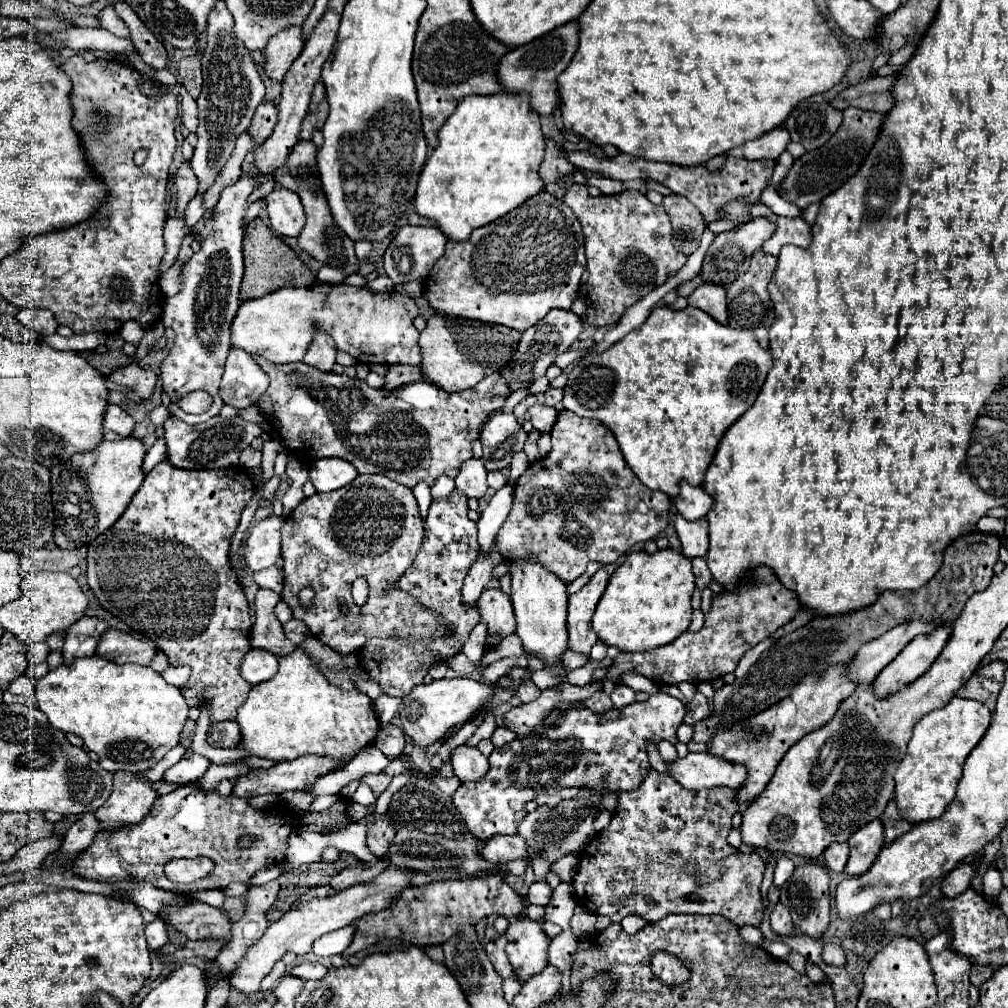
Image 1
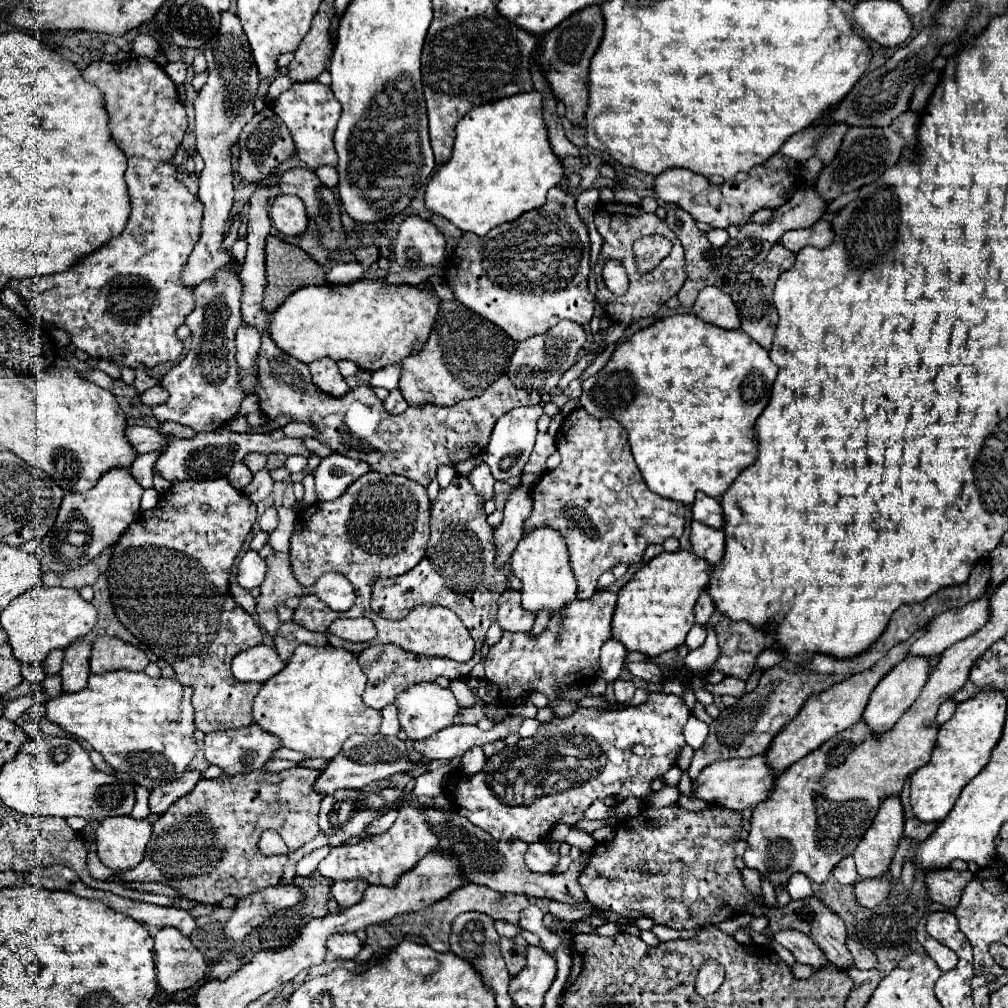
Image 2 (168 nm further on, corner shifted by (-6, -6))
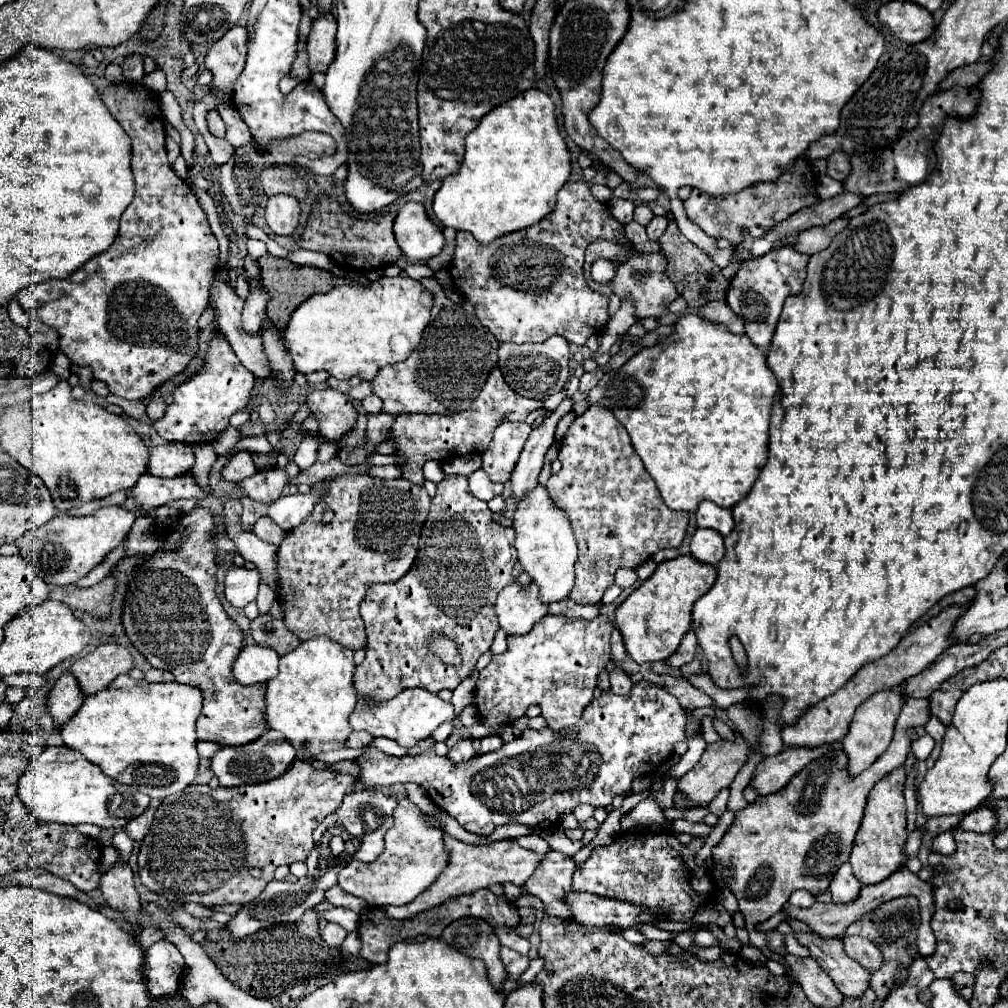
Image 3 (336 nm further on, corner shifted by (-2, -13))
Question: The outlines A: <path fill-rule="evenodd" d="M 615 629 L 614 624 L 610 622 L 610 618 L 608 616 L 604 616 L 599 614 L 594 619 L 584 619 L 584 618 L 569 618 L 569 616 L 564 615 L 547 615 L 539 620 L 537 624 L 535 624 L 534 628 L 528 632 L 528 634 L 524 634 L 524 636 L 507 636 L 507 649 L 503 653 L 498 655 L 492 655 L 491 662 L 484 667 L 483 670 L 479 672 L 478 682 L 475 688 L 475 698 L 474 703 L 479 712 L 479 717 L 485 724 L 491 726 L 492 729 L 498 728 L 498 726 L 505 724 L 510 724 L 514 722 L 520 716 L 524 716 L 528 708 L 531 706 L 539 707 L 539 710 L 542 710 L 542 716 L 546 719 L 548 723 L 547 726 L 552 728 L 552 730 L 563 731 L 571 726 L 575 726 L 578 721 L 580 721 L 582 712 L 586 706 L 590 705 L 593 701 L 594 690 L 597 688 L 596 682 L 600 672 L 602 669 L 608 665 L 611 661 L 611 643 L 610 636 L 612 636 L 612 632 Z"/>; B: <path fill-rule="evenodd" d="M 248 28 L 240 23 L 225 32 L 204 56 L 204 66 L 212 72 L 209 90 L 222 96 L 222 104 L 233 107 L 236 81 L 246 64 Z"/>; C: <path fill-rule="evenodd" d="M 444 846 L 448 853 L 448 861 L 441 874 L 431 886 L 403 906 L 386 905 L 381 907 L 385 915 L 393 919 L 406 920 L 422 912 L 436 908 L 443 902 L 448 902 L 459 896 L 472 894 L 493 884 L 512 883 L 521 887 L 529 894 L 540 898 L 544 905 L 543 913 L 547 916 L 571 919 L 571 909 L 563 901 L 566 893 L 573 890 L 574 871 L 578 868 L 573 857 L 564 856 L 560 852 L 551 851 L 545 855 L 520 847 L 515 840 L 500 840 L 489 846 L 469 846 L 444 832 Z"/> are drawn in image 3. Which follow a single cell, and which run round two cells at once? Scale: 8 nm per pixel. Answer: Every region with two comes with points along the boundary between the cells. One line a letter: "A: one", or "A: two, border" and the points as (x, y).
A: one
B: one
C: two, border (543, 855), (532, 871), (522, 887)

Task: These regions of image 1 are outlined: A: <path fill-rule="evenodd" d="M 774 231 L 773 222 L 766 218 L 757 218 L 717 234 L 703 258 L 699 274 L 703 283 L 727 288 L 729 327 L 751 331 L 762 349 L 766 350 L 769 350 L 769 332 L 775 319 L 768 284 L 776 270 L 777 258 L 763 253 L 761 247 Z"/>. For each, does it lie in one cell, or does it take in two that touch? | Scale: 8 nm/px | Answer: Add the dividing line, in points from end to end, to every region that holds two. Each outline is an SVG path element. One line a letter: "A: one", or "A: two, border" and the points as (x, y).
A: two, border (760, 250), (756, 250), (751, 255), (747, 269), (726, 287)

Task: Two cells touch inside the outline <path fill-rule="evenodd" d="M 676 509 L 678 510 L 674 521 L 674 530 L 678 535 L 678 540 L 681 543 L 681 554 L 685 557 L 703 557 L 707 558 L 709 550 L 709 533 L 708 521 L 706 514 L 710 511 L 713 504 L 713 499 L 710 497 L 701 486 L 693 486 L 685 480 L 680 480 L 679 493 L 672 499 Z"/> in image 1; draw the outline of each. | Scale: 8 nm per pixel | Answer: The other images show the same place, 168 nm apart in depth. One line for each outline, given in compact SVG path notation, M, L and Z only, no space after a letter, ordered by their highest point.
M680 480L679 493L672 499L677 513L687 521L703 519L710 511L713 499L701 486L693 486L685 480Z
M676 514L674 530L681 543L681 554L685 557L707 558L709 550L708 521L706 518L687 521L682 515Z

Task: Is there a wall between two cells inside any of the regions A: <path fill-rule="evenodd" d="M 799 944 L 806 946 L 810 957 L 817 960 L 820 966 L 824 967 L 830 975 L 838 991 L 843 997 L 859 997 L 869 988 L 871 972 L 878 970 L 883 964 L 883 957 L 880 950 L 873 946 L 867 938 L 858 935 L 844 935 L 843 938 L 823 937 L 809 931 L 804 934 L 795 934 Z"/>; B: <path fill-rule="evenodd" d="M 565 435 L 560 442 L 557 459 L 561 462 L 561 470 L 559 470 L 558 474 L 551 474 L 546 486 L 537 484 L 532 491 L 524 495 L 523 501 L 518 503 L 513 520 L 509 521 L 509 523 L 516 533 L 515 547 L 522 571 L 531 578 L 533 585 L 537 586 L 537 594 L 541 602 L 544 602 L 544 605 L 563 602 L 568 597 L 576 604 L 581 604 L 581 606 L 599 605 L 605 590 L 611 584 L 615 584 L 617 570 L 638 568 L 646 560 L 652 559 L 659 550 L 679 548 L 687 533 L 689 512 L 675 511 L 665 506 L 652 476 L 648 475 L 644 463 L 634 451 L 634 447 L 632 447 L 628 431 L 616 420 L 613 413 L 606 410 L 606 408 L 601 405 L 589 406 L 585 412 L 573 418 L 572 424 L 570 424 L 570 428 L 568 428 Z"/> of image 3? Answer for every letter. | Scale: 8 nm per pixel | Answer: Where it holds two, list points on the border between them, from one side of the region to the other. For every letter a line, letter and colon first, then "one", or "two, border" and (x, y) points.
A: two, border (841, 938), (843, 949), (870, 973)
B: two, border (545, 486), (553, 503), (569, 521), (576, 543), (574, 583), (569, 597)

